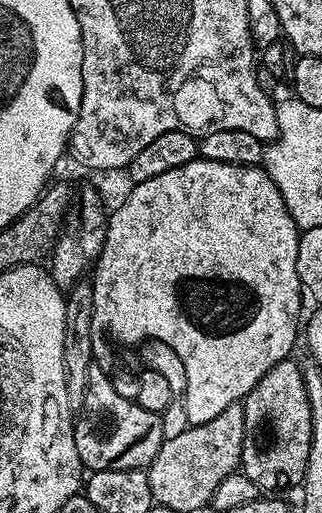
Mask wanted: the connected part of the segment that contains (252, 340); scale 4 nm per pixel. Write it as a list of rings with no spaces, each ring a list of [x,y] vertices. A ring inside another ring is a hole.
[[[198,159],[187,163],[183,167],[175,167],[171,171],[163,171],[163,175],[155,175],[146,181],[138,181],[134,184],[133,190],[127,197],[127,201],[123,203],[117,210],[108,214],[108,225],[106,227],[106,241],[103,243],[102,251],[98,255],[95,262],[95,268],[91,273],[91,282],[94,289],[94,311],[101,309],[113,309],[113,311],[135,311],[133,315],[129,315],[127,319],[127,329],[119,331],[121,337],[125,337],[125,341],[133,341],[133,337],[141,337],[141,333],[153,333],[153,337],[165,337],[165,341],[169,341],[169,345],[177,345],[177,349],[181,349],[181,357],[185,357],[185,365],[189,365],[189,389],[183,394],[183,402],[185,401],[185,417],[189,425],[202,425],[211,419],[215,419],[215,415],[219,415],[223,411],[227,411],[227,407],[244,402],[245,396],[253,390],[255,383],[259,383],[259,379],[263,379],[263,375],[267,375],[267,371],[271,371],[271,367],[275,367],[275,363],[286,360],[290,356],[289,353],[293,349],[293,344],[299,341],[299,318],[301,313],[301,297],[303,298],[303,290],[301,280],[299,279],[299,271],[297,270],[297,252],[299,251],[299,230],[297,224],[294,223],[292,215],[289,213],[288,207],[285,205],[281,193],[277,189],[277,184],[268,172],[261,167],[250,167],[247,165],[232,165],[231,163],[219,163],[218,161],[207,161]]]

